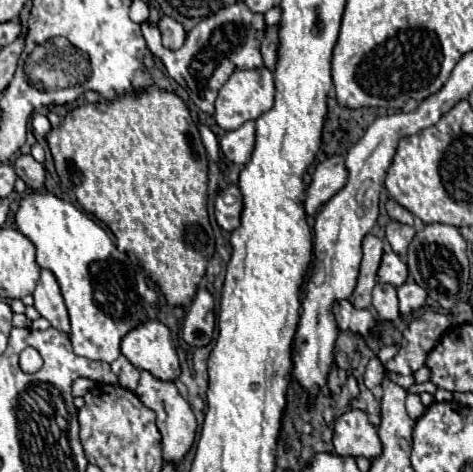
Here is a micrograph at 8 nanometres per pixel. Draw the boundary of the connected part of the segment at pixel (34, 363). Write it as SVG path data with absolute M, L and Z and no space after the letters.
M27 347L19 357L19 365L21 365L21 369L25 373L37 373L41 369L41 365L43 365L43 359L39 357L39 353L35 349Z

